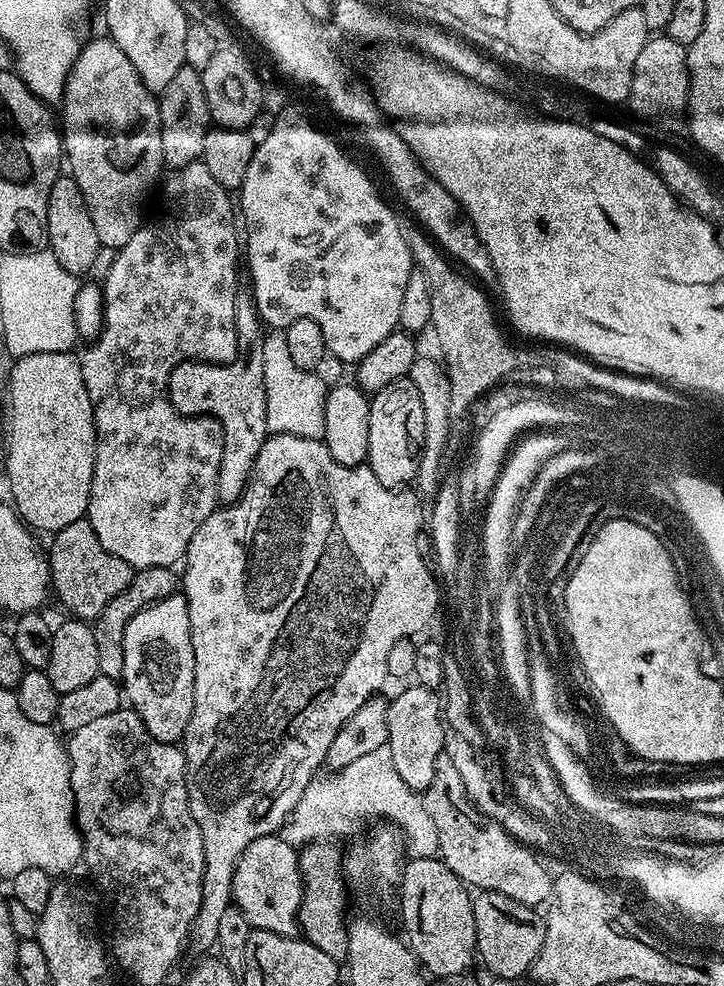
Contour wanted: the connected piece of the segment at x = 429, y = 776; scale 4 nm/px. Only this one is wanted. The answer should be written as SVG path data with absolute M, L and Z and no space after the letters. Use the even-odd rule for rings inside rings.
M415 682L409 683L396 697L388 700L388 743L390 758L394 758L394 770L398 770L402 782L415 792L423 794L434 782L434 762L445 751L445 717L442 715L442 700L433 689Z

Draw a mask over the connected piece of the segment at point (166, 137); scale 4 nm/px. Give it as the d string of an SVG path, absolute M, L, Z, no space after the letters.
M183 67L174 74L170 86L159 93L160 125L162 126L162 154L164 163L169 169L175 170L195 164L202 157L202 146L206 143L206 134L210 127L206 90L202 86L201 69Z

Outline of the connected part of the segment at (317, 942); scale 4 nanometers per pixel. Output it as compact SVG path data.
M317 842L314 844L305 844L299 849L300 858L300 877L304 883L304 893L300 903L300 926L299 931L303 939L309 940L318 950L328 954L338 962L344 962L348 959L348 925L349 917L344 917L348 912L348 892L344 889L344 880L346 884L346 860L335 848L332 842Z

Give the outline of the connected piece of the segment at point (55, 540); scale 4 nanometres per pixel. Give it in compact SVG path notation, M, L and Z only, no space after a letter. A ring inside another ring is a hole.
M87 518L78 522L70 522L70 526L62 526L51 537L52 545L47 545L48 572L52 575L51 591L64 603L69 617L94 622L110 606L113 598L118 598L126 586L130 586L134 569L122 562L110 550L98 542L98 534L94 534L94 526L90 526Z

